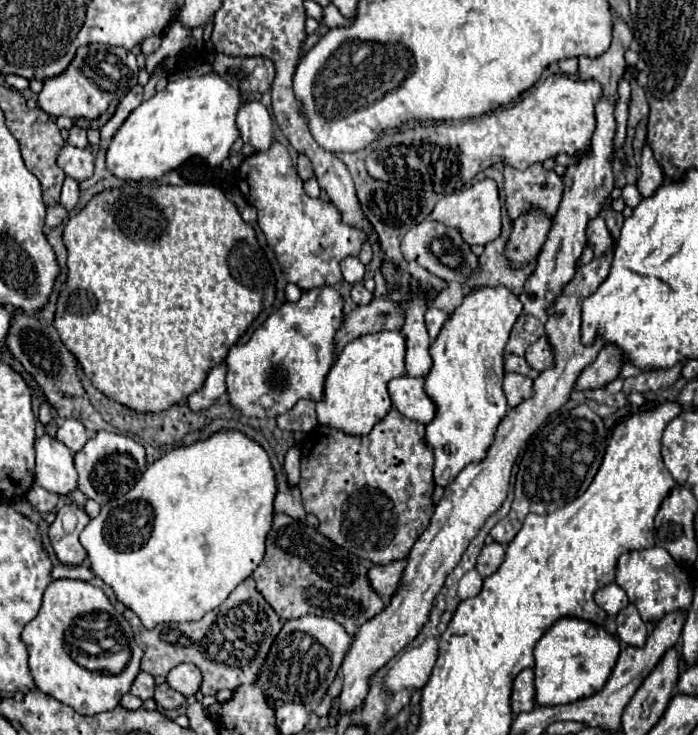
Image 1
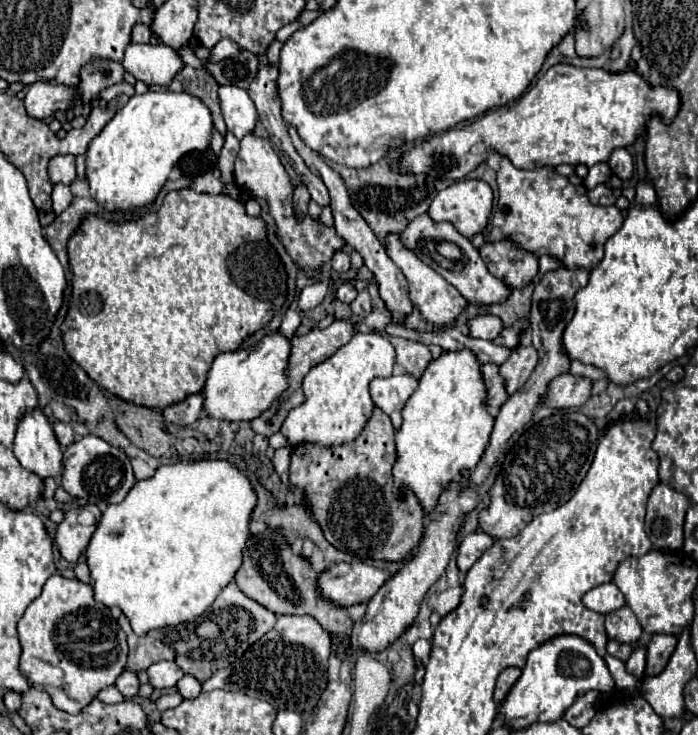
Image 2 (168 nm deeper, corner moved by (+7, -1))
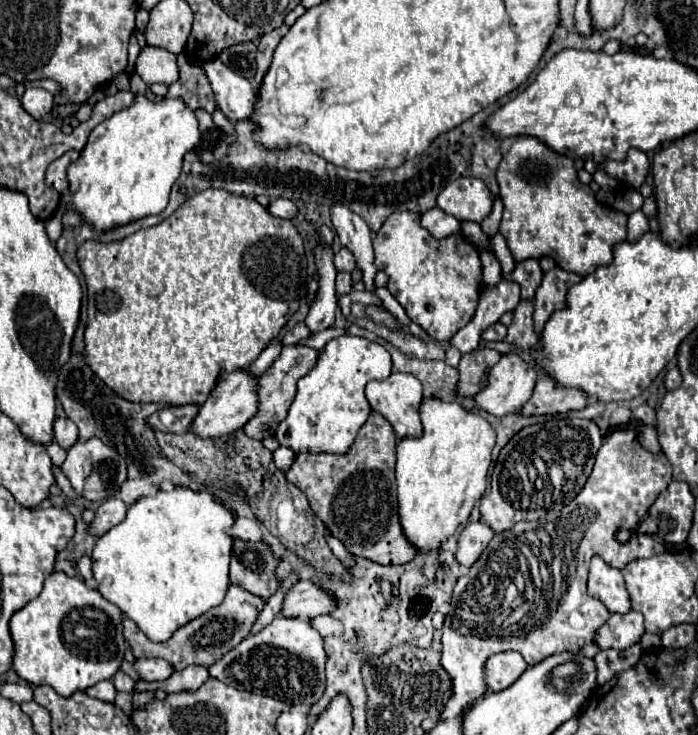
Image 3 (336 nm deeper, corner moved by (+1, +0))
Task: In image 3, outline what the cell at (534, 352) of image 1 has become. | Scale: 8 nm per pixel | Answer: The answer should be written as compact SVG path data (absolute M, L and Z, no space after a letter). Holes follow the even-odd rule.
M503 355L501 361L491 367L483 391L473 397L475 405L495 417L515 413L529 401L535 379L537 371L533 365L519 355Z

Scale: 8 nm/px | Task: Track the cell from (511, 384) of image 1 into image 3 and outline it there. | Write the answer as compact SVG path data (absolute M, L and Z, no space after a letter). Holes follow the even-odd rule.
M479 345L475 351L463 355L459 361L459 367L457 367L459 369L459 383L455 387L455 393L459 397L473 397L485 385L489 369L499 359L501 359L499 351L483 347L483 345Z

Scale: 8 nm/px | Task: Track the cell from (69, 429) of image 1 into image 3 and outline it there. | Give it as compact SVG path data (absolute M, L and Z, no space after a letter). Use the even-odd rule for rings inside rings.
M55 419L53 439L67 451L77 443L77 425L71 419Z

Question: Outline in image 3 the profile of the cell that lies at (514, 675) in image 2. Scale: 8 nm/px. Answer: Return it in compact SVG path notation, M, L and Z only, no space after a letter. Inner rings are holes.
M515 651L495 653L485 663L485 683L491 691L501 691L513 685L527 669L525 659Z

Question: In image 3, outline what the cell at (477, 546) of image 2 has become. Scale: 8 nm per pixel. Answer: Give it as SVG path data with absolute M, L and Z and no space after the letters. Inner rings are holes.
M483 521L467 523L459 537L457 555L455 555L457 561L465 567L471 567L479 559L479 555L485 551L491 537L493 537L493 531L487 523L483 523Z

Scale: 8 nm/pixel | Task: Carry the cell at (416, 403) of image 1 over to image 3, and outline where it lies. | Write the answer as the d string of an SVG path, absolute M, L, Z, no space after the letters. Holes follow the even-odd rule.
M393 371L383 381L371 381L365 387L365 397L367 397L371 409L381 413L391 423L391 427L393 427L393 431L399 439L423 435L423 425L421 425L421 419L419 419L419 405L421 405L423 395L421 395L421 383L413 375Z

